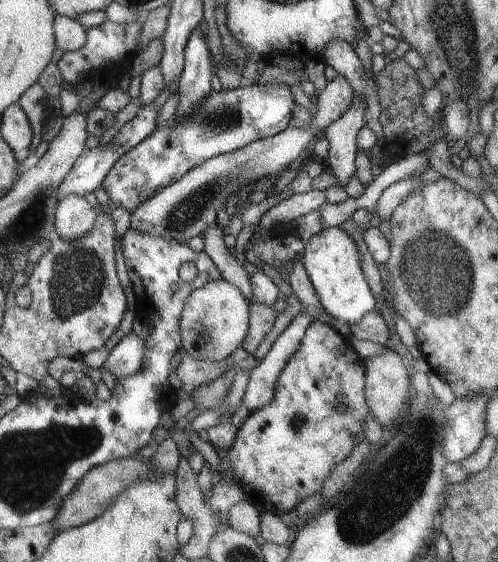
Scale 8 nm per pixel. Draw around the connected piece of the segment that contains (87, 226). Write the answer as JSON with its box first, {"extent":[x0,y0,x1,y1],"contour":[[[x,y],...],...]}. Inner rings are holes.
{"extent":[56,194,98,240],"contour":[[[68,194],[58,204],[56,236],[66,240],[78,240],[94,228],[96,218],[98,218],[98,208],[92,208],[90,202],[82,196]]]}

